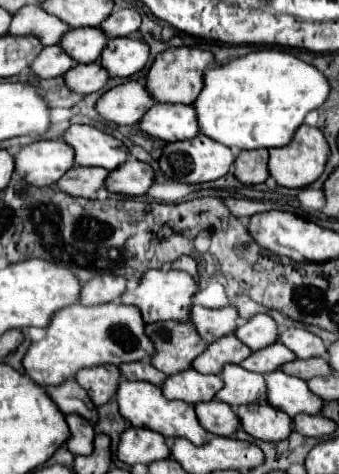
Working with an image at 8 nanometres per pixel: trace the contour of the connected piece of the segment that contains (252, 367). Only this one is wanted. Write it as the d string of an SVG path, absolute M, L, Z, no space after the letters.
M276 342L276 346L266 346L266 350L254 352L252 358L246 358L240 366L250 372L270 374L270 372L280 370L282 364L294 362L294 360L296 360L296 354L290 352L282 342Z

